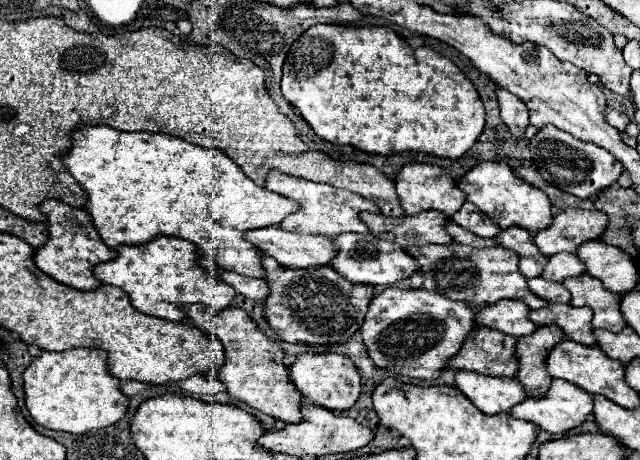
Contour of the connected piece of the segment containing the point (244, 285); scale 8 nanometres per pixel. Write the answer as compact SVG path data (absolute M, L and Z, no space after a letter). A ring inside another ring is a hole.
M221 270L221 278L225 284L233 286L239 294L243 294L249 300L263 302L269 296L269 286L267 286L267 280L263 278L249 278L237 272L229 272L229 270Z

